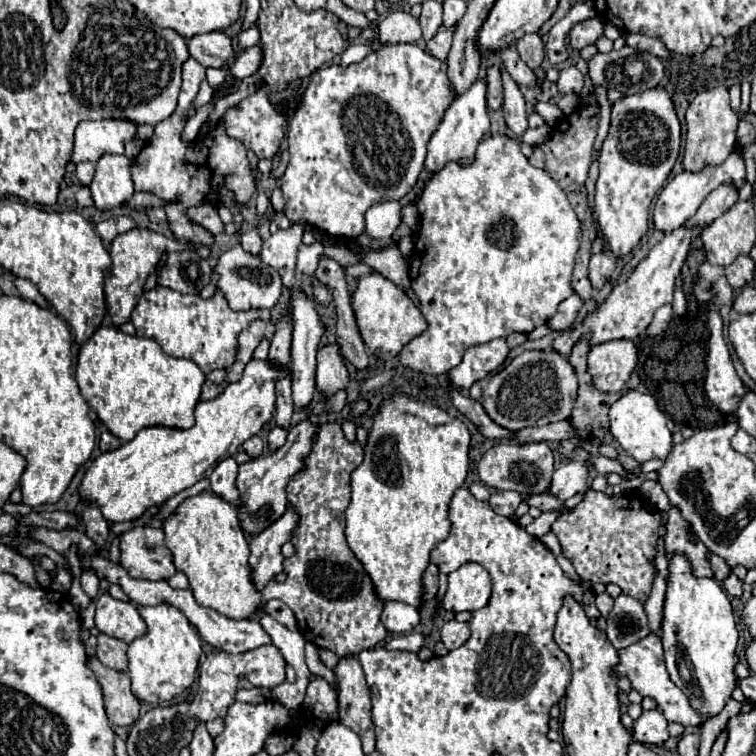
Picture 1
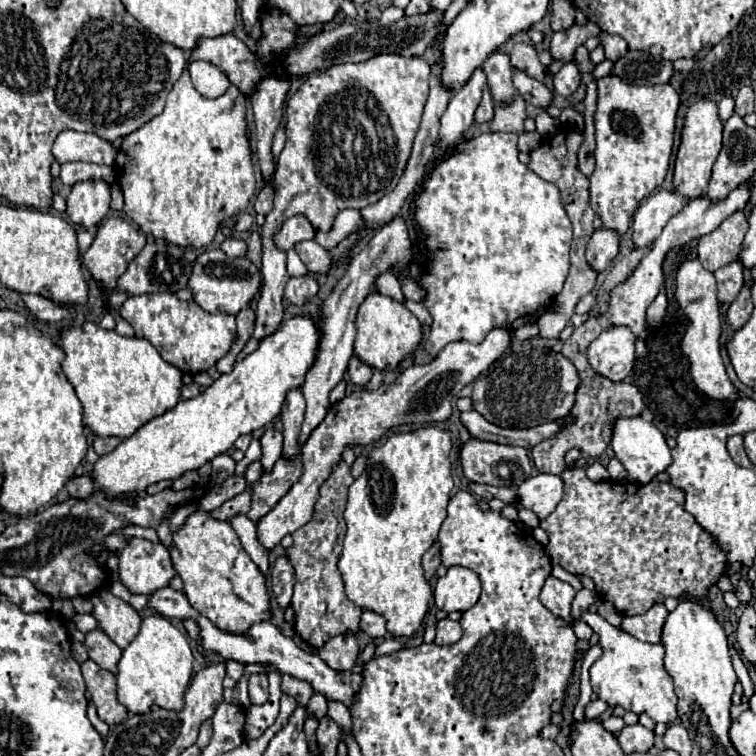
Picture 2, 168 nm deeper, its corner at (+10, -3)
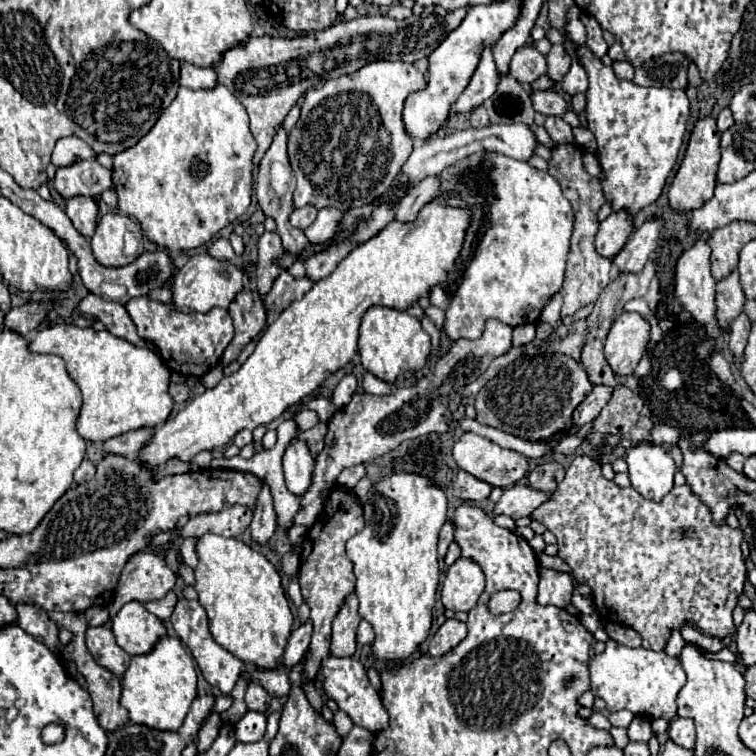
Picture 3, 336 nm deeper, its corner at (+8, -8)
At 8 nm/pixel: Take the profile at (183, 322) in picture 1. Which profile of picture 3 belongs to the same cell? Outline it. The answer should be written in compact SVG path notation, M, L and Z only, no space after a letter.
M136 297L126 303L126 309L138 329L138 335L154 343L168 369L182 375L202 377L208 369L218 365L226 345L234 337L232 319L222 307L214 307L208 313L180 313L172 305L152 301L148 297Z

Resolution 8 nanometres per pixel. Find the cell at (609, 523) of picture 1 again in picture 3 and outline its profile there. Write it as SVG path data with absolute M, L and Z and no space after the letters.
M582 455L570 463L564 481L530 517L544 523L546 529L556 535L558 557L570 565L580 585L592 589L600 619L632 627L640 633L642 647L664 651L670 633L682 625L698 627L702 633L710 633L710 637L718 639L736 633L732 611L746 583L746 565L742 557L744 533L742 529L716 525L710 509L690 491L690 485L674 487L664 501L654 503L644 499L634 487L618 487L614 481L608 481L602 477L598 461Z

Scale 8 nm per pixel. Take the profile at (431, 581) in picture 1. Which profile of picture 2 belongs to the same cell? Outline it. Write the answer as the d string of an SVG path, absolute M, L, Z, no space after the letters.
M434 544L422 558L422 568L424 568L424 576L426 580L430 580L436 574L436 568L440 566L440 558L438 558L438 546Z

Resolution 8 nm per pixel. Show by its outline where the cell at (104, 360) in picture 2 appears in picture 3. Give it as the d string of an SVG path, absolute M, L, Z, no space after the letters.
M56 323L38 331L28 349L36 353L54 353L64 359L68 375L82 391L76 427L86 441L106 441L126 431L162 425L172 411L174 401L168 395L170 369L154 351L136 347L110 331Z

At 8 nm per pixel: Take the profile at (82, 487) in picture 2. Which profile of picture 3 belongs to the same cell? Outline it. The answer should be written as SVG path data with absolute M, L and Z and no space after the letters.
M84 459L84 461L82 461L82 465L80 465L80 467L76 469L76 473L74 473L74 483L76 483L76 485L80 485L80 483L90 481L90 479L94 477L94 471L96 471L94 463L92 463L92 461L88 461L88 459Z

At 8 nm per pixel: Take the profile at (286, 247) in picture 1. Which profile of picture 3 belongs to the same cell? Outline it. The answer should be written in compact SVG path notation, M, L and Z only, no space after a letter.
M310 205L298 207L298 209L294 209L292 215L290 215L290 223L292 223L294 227L298 227L298 229L306 229L306 227L310 227L310 225L314 223L316 213L318 213L316 207L310 207Z

